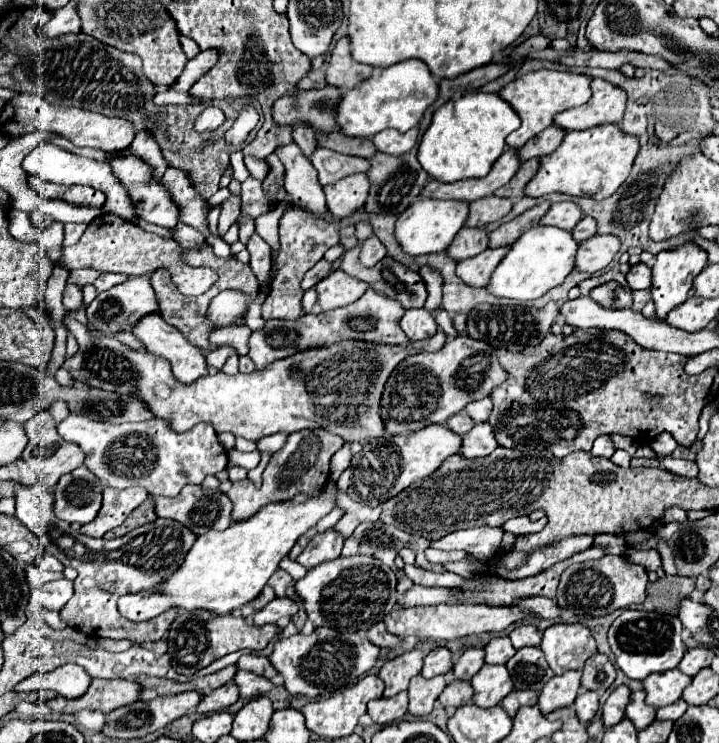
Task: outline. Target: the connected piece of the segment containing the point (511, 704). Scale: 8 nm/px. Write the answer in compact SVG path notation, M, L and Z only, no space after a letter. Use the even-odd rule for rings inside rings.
M512 691L502 699L502 707L510 717L514 717L522 705L536 705L536 701L538 701L536 691Z

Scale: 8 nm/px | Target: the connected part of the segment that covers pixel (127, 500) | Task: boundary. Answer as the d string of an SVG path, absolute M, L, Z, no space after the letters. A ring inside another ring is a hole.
M106 487L100 513L92 523L82 525L80 531L90 537L104 537L104 533L108 533L110 529L120 527L124 519L146 499L148 499L148 491L142 487L130 487L130 489Z

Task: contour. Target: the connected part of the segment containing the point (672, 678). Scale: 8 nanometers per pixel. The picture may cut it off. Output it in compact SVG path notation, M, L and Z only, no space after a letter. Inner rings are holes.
M670 669L664 673L654 673L644 681L646 703L654 709L666 707L682 697L682 691L692 683L692 677L684 675L680 669Z

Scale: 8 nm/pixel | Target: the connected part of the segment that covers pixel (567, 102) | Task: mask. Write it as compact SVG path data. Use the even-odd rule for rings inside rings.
M556 69L530 71L526 75L514 79L512 83L508 83L500 91L500 97L506 99L522 119L520 129L516 129L506 139L508 147L520 149L528 139L536 137L546 127L550 127L554 123L554 115L556 113L572 109L572 107L578 107L578 105L584 105L592 95L590 83L592 83L592 77L588 77L588 75L578 75L578 73L572 73L572 71L556 71Z

